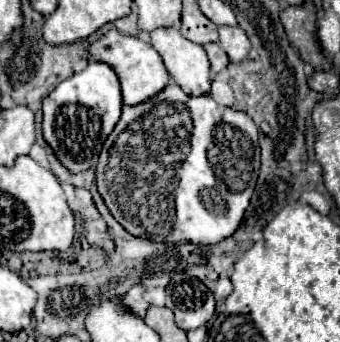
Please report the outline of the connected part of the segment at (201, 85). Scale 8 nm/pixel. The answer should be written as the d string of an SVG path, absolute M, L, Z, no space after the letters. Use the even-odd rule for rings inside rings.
M177 28L153 30L151 44L161 54L173 82L187 96L203 96L211 92L209 60L201 46L183 38Z

